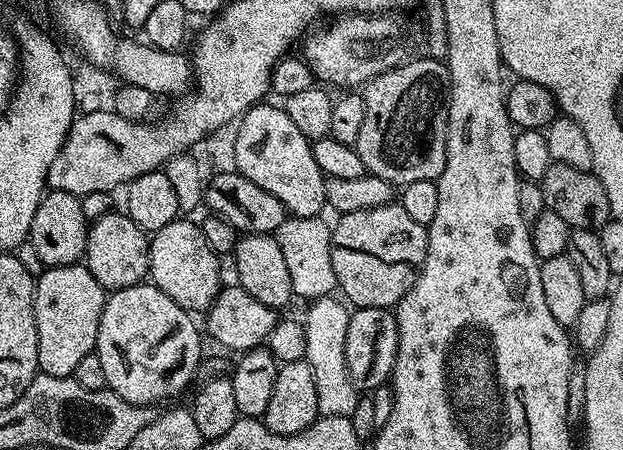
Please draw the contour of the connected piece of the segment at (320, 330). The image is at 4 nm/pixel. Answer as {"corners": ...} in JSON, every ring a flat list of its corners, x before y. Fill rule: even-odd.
{"corners":[[335,296,315,298,302,320,306,327,306,359,314,371,314,383,318,387,318,411,322,417,351,417,354,407,359,403,361,394,355,381,350,379,346,367,346,329,348,327,349,306,343,300,335,301]]}

